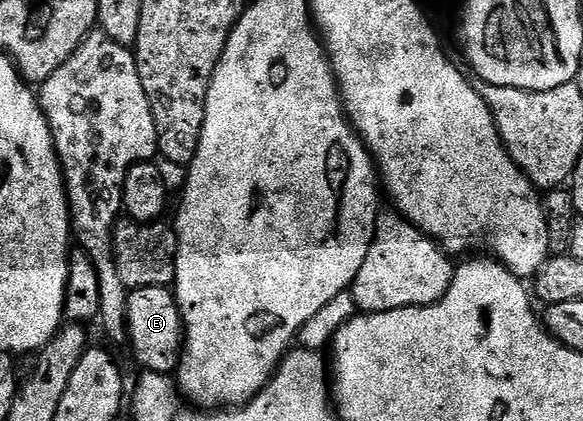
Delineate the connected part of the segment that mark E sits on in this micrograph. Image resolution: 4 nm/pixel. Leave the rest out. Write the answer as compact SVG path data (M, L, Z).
M170 287L139 288L130 290L127 300L129 313L129 340L133 354L141 368L169 376L181 365L183 327L177 295Z

